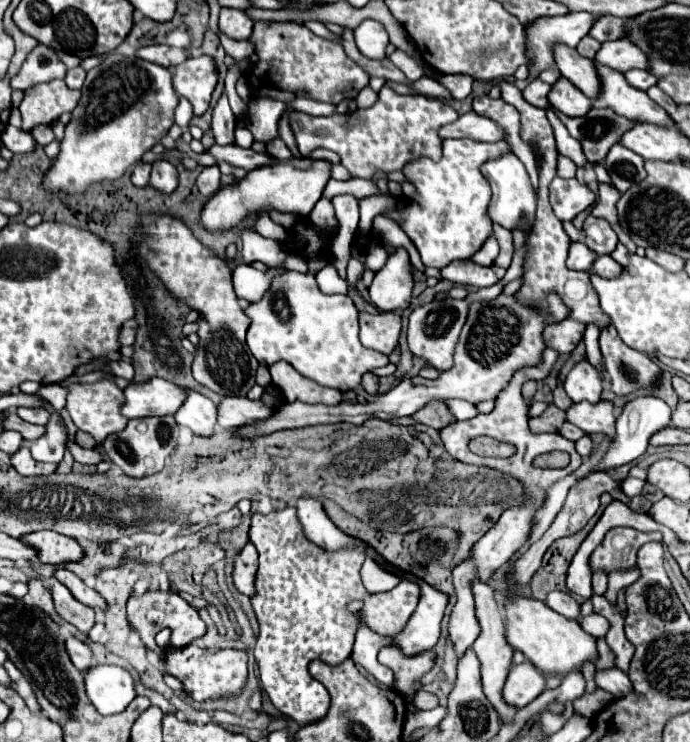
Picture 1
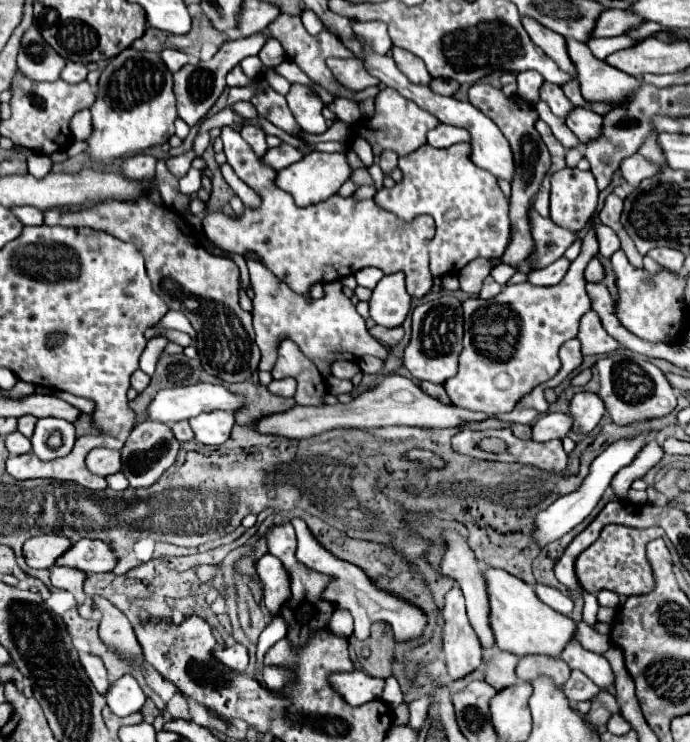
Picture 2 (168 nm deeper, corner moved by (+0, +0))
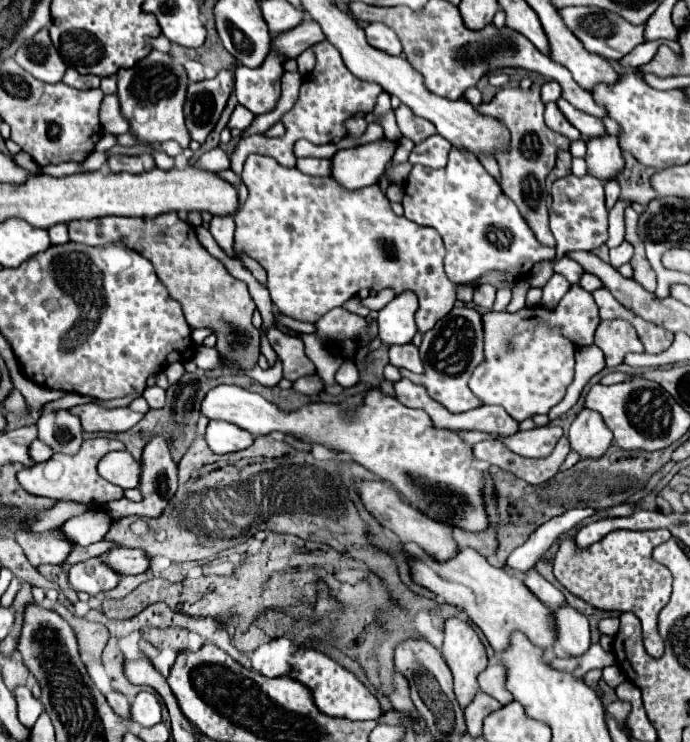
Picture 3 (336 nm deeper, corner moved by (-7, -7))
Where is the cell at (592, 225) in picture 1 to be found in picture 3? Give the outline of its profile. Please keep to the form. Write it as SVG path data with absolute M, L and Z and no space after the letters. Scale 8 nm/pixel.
M623 242L621 246L617 246L617 248L611 248L611 250L609 250L609 262L611 262L611 266L613 266L613 268L619 268L621 264L629 262L629 260L631 260L631 256L633 256L633 248L631 248L627 242Z

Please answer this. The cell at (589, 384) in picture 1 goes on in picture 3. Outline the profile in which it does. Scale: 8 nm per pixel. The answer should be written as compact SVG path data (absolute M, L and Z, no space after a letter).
M583 408L569 428L571 448L579 452L581 458L599 458L605 454L613 440L613 432L605 428L605 420L597 412Z

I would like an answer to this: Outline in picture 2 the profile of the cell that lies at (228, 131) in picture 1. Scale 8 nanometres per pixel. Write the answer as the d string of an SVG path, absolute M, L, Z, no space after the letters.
M222 127L220 137L224 141L228 163L236 175L260 195L262 203L258 209L246 207L242 215L234 217L224 215L222 211L208 213L202 227L216 247L236 255L254 253L280 281L306 299L312 299L310 287L314 283L340 281L364 267L378 267L386 275L402 271L408 279L406 287L412 297L422 299L432 291L434 277L428 267L426 247L426 241L434 237L434 219L430 215L420 215L410 225L404 225L394 213L376 205L374 199L356 201L354 197L344 199L340 195L334 195L324 203L298 207L292 195L276 185L276 169L262 163L238 131Z

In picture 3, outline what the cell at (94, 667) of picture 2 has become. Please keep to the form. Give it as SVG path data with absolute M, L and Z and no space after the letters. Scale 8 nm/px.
M111 690L111 692L107 692L107 702L109 702L109 706L119 714L119 716L129 716L129 700L125 698L125 694L121 694L121 692L117 692L117 690Z

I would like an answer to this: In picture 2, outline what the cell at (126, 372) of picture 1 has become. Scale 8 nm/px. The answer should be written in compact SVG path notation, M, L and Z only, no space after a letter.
M138 369L138 371L132 375L132 387L134 387L138 393L142 393L148 385L150 385L150 377L148 377L144 371Z

